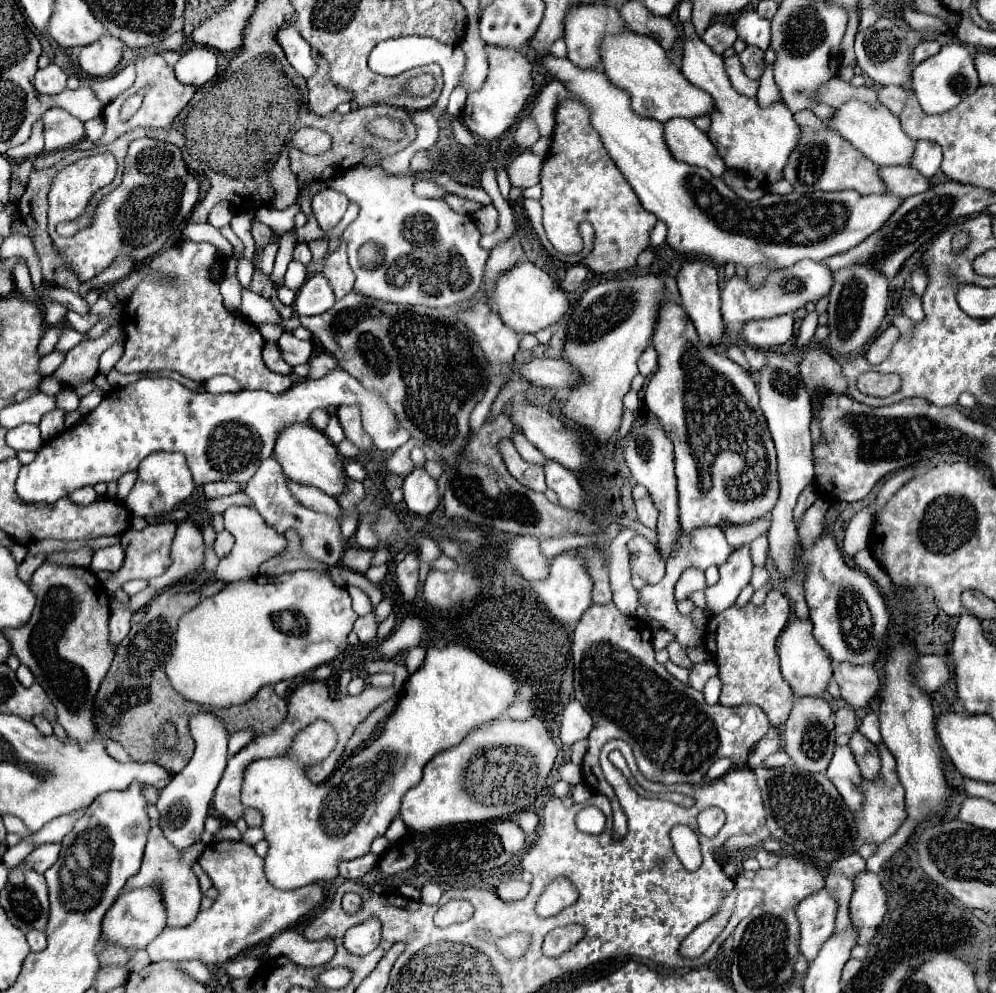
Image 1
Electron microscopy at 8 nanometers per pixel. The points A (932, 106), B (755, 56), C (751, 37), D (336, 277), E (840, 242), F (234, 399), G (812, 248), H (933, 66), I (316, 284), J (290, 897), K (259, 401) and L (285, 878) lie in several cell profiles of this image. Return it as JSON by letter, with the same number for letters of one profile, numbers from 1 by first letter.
{"A":1,"B":2,"C":3,"D":4,"E":5,"F":6,"G":5,"H":1,"I":7,"J":8,"K":6,"L":9}

